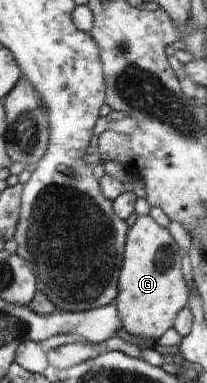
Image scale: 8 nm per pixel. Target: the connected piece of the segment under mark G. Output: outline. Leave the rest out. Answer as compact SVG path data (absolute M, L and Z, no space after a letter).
M149 214L137 217L129 228L129 245L125 245L125 273L121 273L120 293L113 302L127 333L153 341L173 327L175 315L189 301L181 259L183 255L167 228L157 225Z

